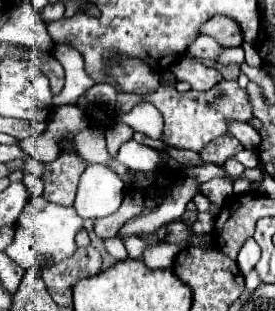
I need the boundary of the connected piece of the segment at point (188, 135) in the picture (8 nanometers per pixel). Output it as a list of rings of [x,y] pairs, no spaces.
[[[222,81],[210,91],[190,91],[190,93],[178,93],[172,87],[160,87],[156,93],[138,97],[130,93],[119,92],[117,96],[116,109],[120,113],[130,111],[134,105],[140,101],[150,101],[152,105],[158,107],[158,111],[164,117],[164,131],[162,131],[162,141],[168,147],[176,149],[190,149],[200,153],[214,137],[226,135],[226,123],[228,121],[248,121],[252,117],[252,109],[248,103],[248,93],[238,87],[236,81]]]

